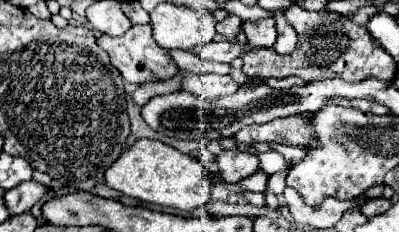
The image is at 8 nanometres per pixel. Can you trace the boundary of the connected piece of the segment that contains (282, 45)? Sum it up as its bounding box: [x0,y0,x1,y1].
[274,21,298,55]

